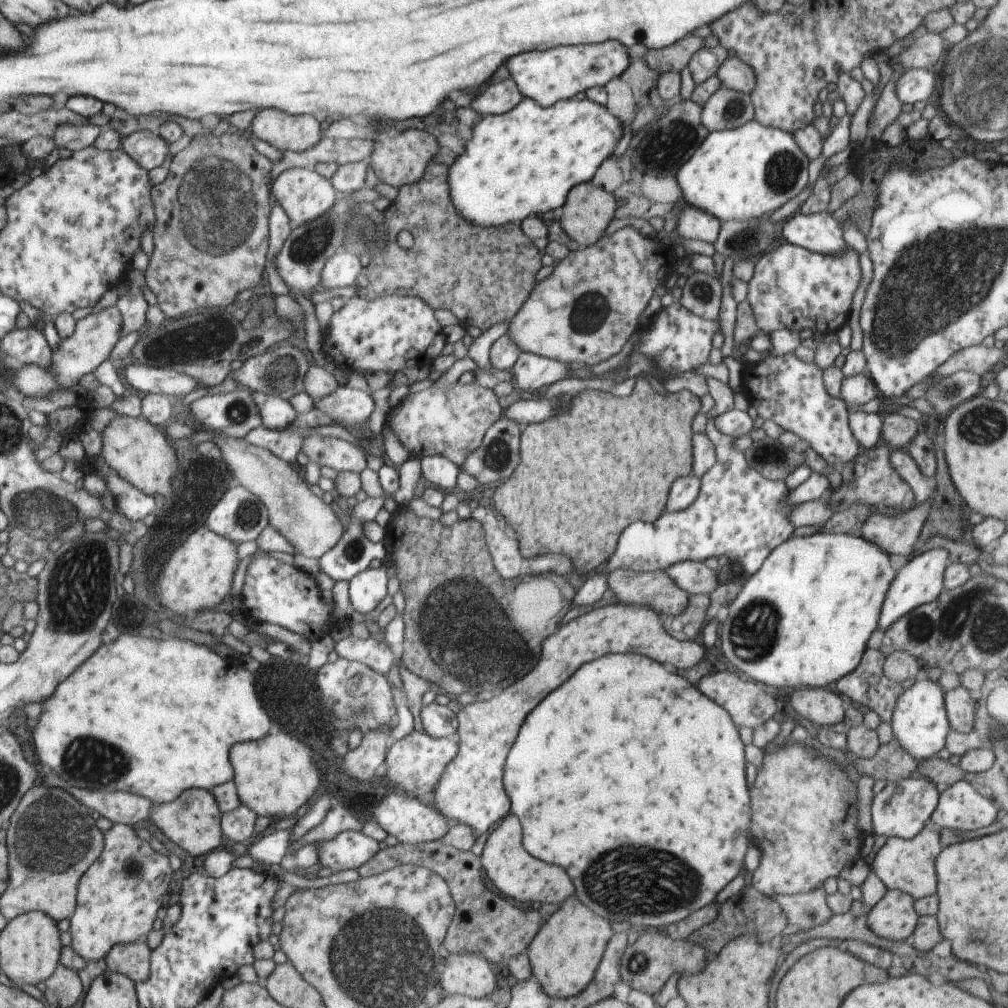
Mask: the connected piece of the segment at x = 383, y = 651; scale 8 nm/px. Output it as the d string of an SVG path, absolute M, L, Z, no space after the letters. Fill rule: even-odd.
M349 635L335 644L335 651L339 657L365 664L368 668L385 676L393 663L400 663L388 644L382 644L371 637L361 639Z

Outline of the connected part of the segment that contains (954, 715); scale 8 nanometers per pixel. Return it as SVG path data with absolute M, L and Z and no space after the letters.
M960 685L945 693L945 709L949 725L960 734L973 730L977 701L970 697L969 690Z

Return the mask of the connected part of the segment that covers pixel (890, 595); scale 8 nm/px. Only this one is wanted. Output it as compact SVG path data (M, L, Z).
M940 547L918 554L918 556L909 560L908 564L896 573L896 578L892 581L886 593L886 600L881 608L878 629L885 632L901 616L908 614L920 605L936 601L945 589L943 576L949 564L949 552Z

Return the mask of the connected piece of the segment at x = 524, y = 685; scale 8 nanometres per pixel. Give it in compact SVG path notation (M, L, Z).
M610 604L578 616L558 626L556 632L541 642L541 656L526 676L507 686L497 695L484 696L484 702L476 701L463 706L457 713L458 726L455 738L459 749L454 760L436 785L434 800L437 810L470 826L477 837L482 836L492 824L510 814L511 800L503 785L503 768L518 730L526 717L564 680L568 680L584 662L600 658L608 652L642 652L658 664L670 670L692 668L707 655L706 646L699 639L679 641L666 632L663 617L654 608Z

